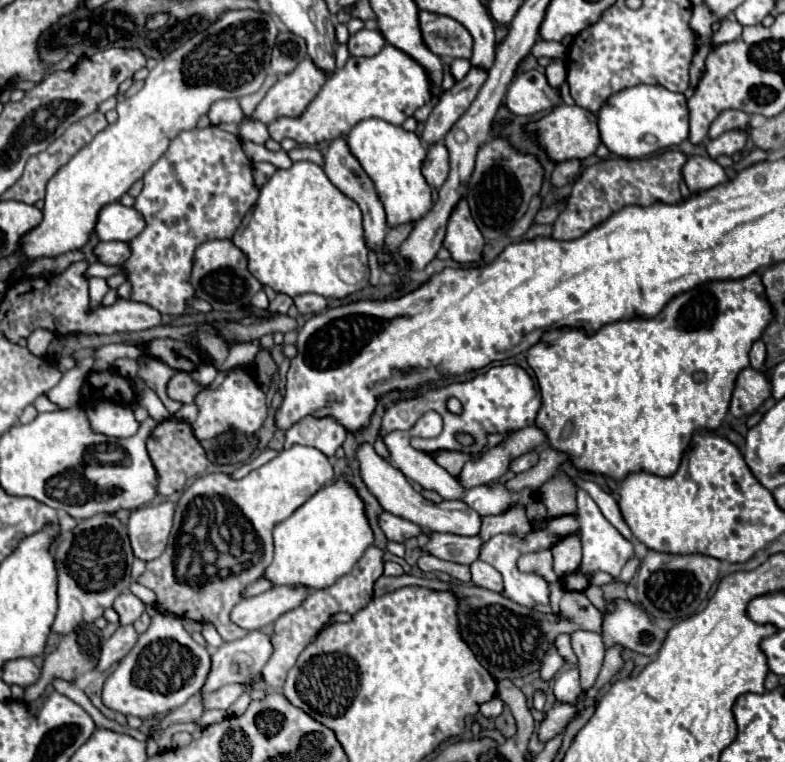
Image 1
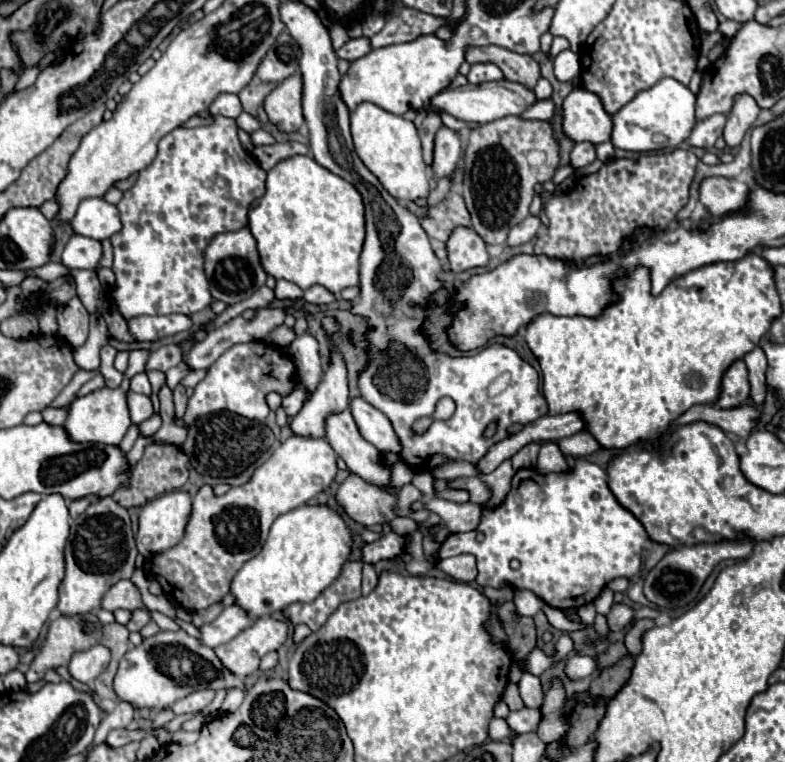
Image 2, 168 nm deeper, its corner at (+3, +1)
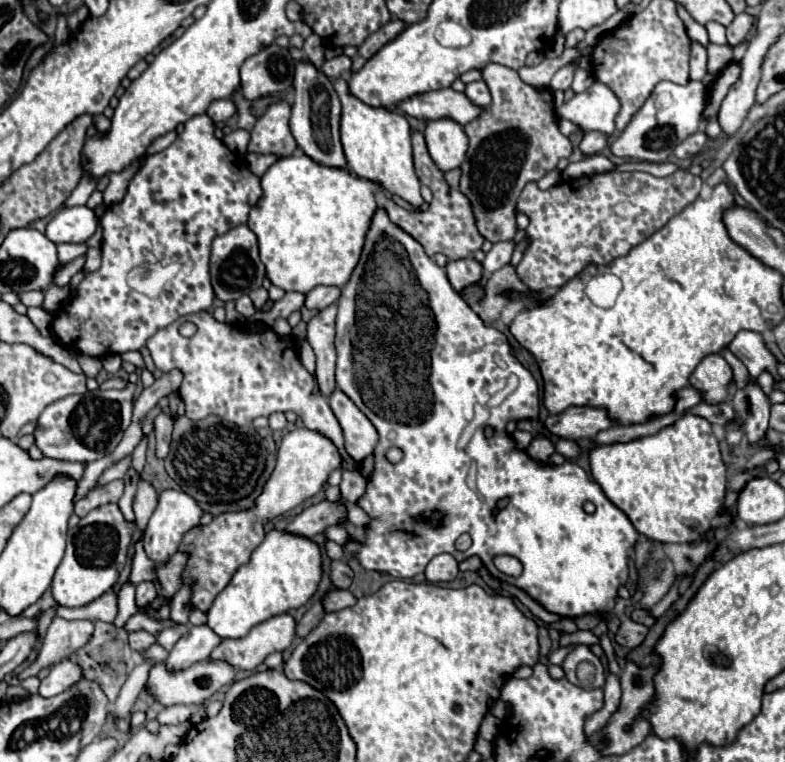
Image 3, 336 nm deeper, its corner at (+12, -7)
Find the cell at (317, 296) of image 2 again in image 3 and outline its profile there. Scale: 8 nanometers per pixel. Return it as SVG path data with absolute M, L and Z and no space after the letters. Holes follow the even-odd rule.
M323 285L313 287L313 291L309 291L305 295L305 307L323 311L331 303L335 303L339 299L339 295L341 295L341 291L337 287L323 287Z

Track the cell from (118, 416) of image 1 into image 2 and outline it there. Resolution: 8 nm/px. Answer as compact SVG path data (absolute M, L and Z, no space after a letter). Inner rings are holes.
M124 379L120 387L110 389L110 387L102 387L96 389L84 397L76 397L66 413L66 421L64 421L64 431L68 433L70 441L74 443L104 443L104 445L118 445L128 427L130 427L130 413L128 413L128 403L126 403L126 395L130 391L130 381Z

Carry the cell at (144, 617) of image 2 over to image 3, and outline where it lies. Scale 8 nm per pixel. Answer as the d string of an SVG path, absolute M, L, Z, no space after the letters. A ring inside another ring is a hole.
M133 631L129 633L129 645L133 651L141 651L147 649L151 643L155 643L155 637L147 631Z

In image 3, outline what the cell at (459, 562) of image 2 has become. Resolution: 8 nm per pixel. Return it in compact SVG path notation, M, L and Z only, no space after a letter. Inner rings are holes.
M447 553L433 557L425 569L425 577L431 583L449 583L457 577L457 573L459 573L459 563L455 561L453 555Z

